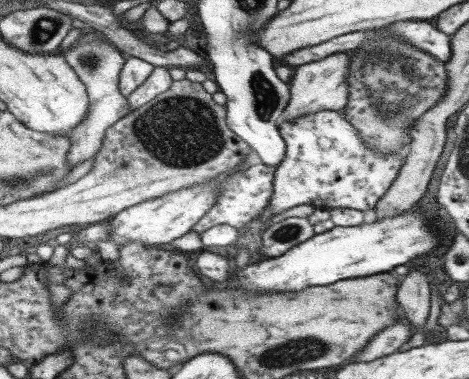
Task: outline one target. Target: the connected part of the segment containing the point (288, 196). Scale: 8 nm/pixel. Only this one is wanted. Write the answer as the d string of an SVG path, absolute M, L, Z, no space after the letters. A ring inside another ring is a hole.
M338 111L315 112L299 118L295 123L282 120L279 122L279 130L286 144L286 152L283 162L275 169L274 189L269 199L269 207L265 207L259 217L249 221L245 228L239 230L237 241L230 248L235 255L241 246L245 246L251 258L250 263L253 264L268 259L259 248L263 246L261 236L267 230L267 222L271 222L275 214L281 214L299 204L313 204L316 208L329 210L337 207L361 211L375 209L404 163L400 152L373 152L359 138L359 132L346 122Z

